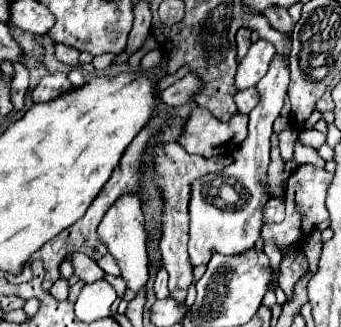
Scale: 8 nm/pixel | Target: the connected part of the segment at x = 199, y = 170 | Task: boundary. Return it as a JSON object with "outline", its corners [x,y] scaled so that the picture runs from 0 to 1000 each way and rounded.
{"outline":[[[490,437],[484,450],[455,456],[455,523],[460,566],[478,584],[484,639],[478,639],[478,725],[466,737],[466,768],[478,786],[478,817],[496,829],[496,890],[519,920],[543,920],[548,884],[566,859],[566,817],[548,780],[554,737],[554,596],[566,554],[613,535],[619,523],[648,523],[677,498],[672,474],[636,474],[595,486],[584,474],[554,474],[525,437]]]}

